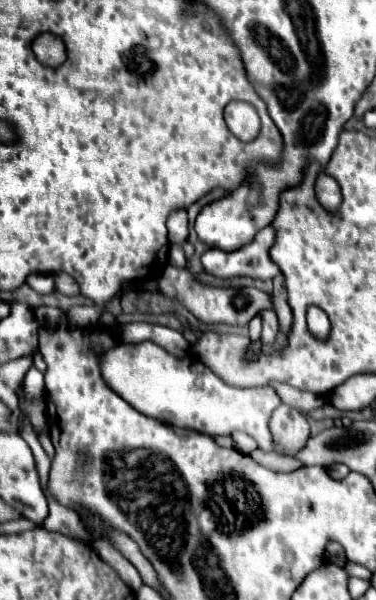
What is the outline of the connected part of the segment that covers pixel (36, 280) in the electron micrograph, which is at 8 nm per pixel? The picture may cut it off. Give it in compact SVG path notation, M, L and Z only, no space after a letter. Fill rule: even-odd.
M33 274L25 280L25 284L31 286L35 292L41 292L41 294L49 294L55 290L55 282L53 282L51 274Z

